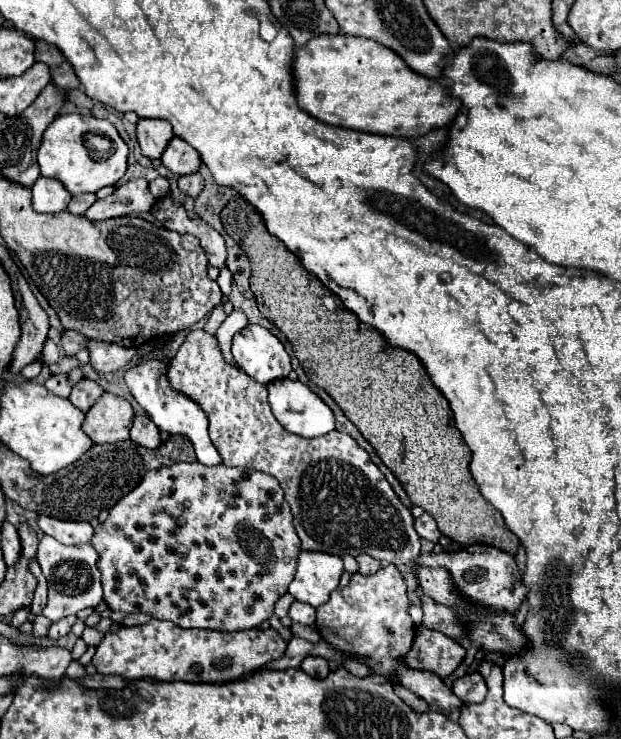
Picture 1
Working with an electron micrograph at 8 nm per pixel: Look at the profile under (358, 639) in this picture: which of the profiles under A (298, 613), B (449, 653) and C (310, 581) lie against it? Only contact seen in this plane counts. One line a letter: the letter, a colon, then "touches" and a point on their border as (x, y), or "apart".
A: touches (315, 615)
B: touches (416, 668)
C: touches (327, 599)

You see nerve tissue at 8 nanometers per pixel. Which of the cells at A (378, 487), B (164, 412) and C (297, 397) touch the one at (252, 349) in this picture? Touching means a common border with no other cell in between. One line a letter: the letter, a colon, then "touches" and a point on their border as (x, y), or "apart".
A: touches (251, 376)
B: apart
C: touches (276, 379)

